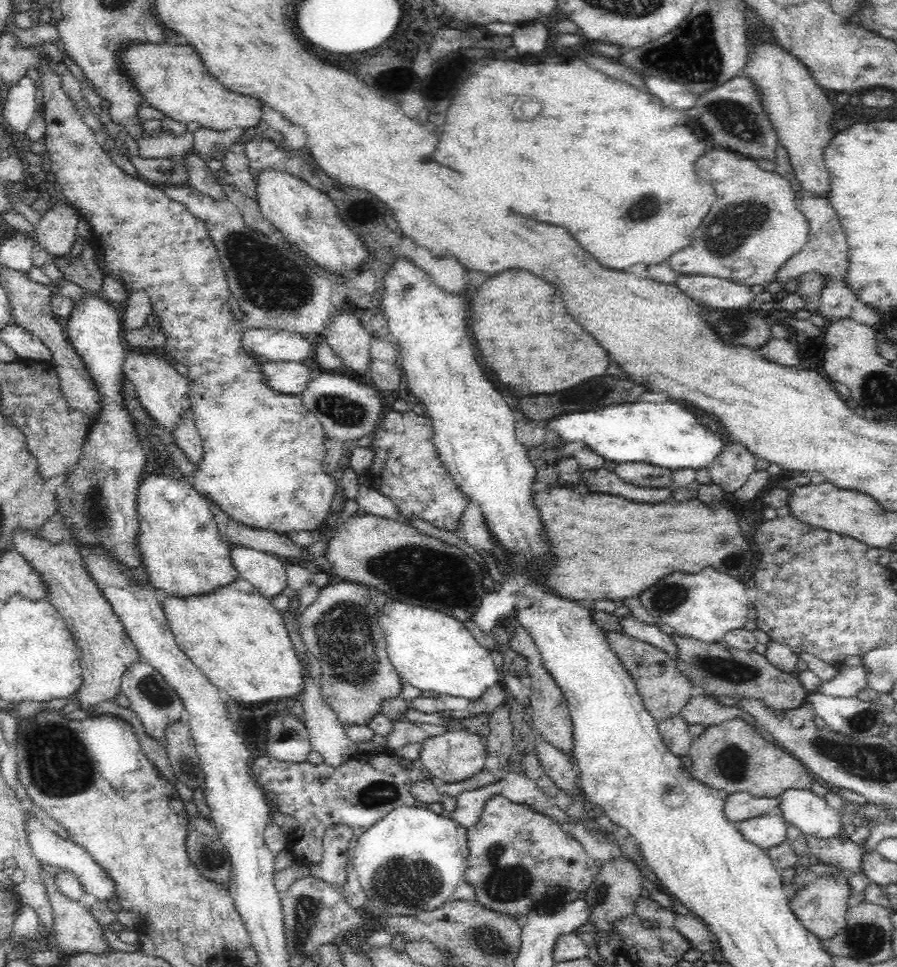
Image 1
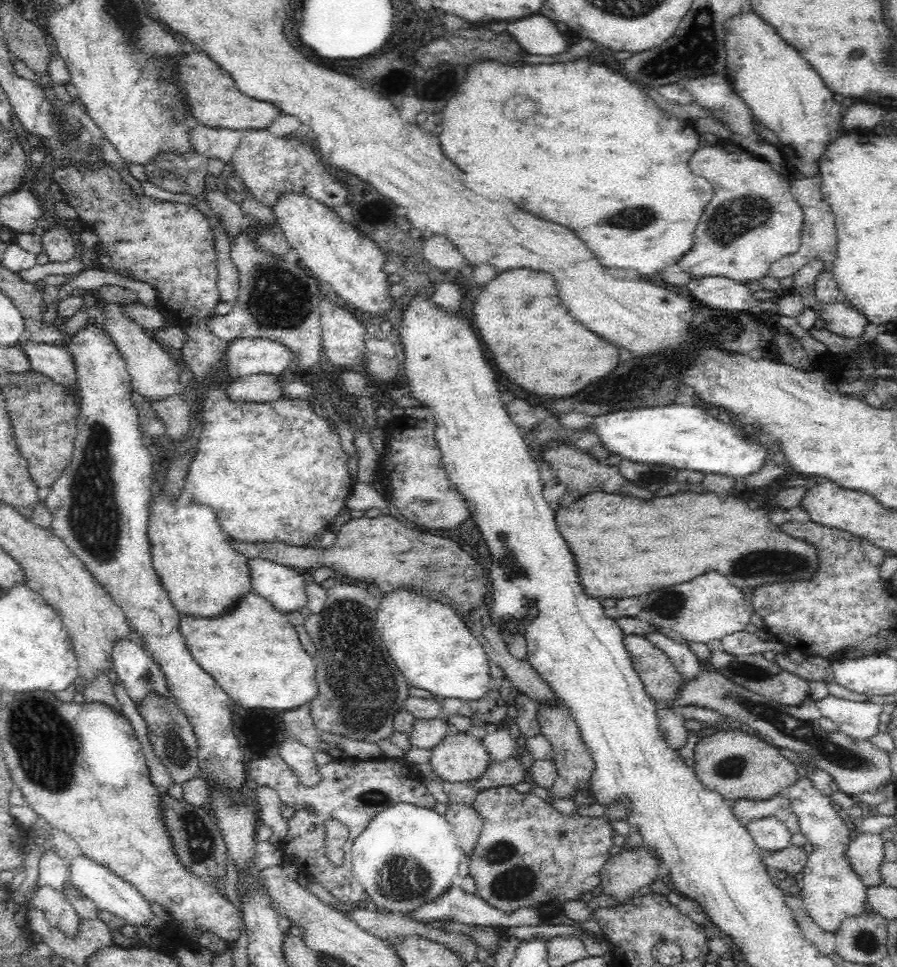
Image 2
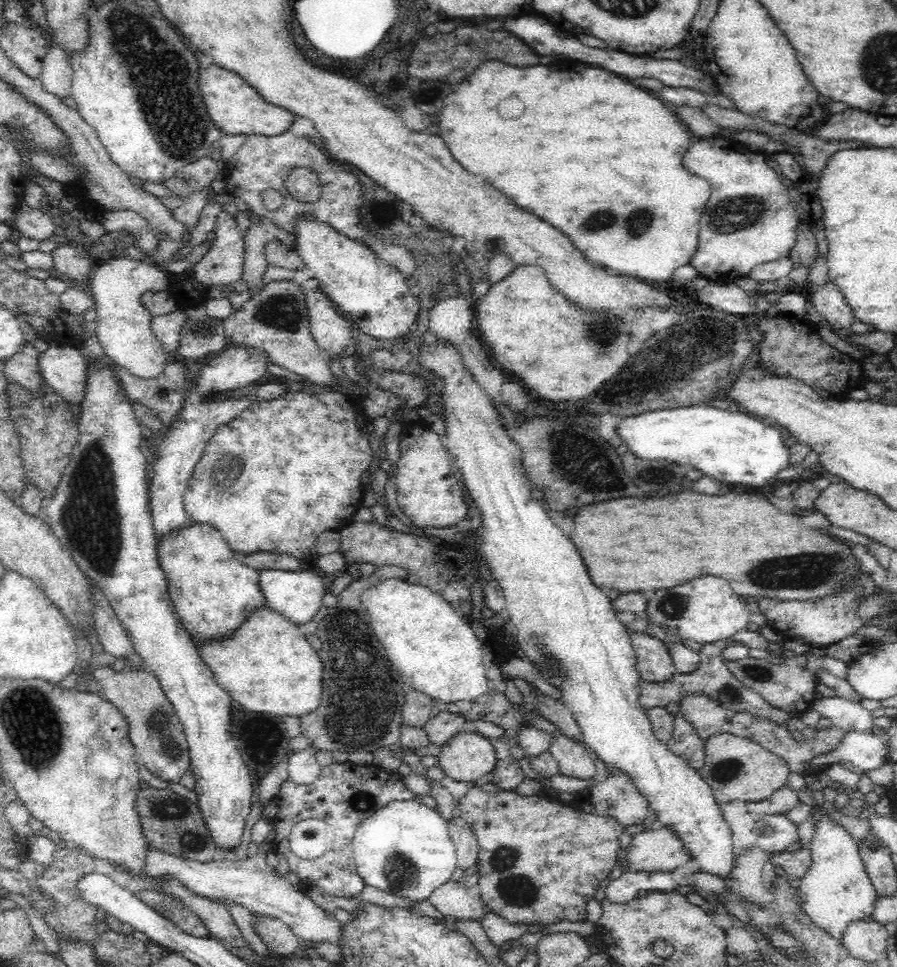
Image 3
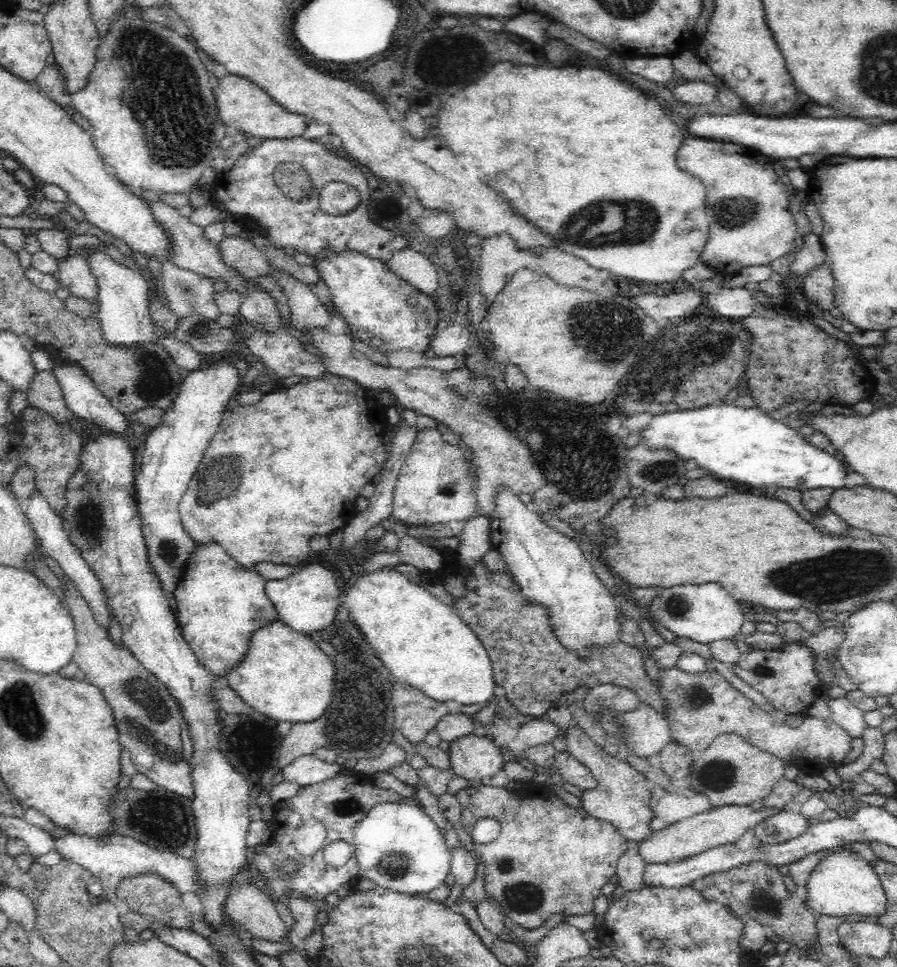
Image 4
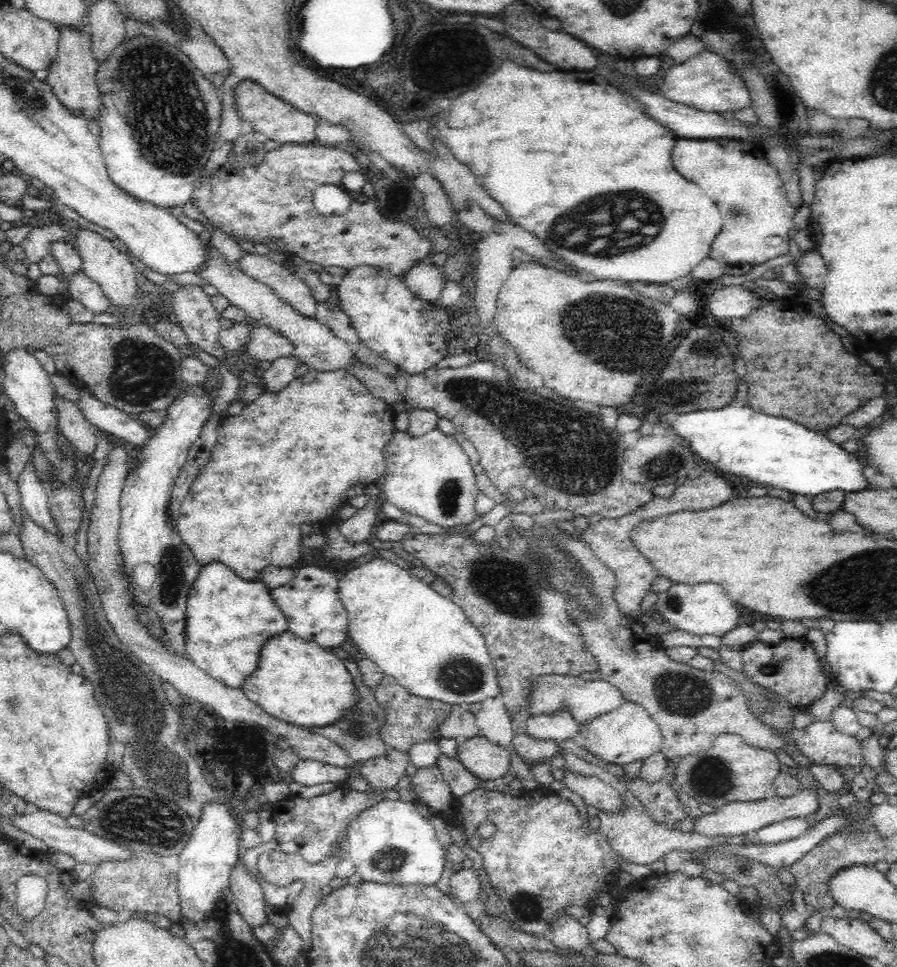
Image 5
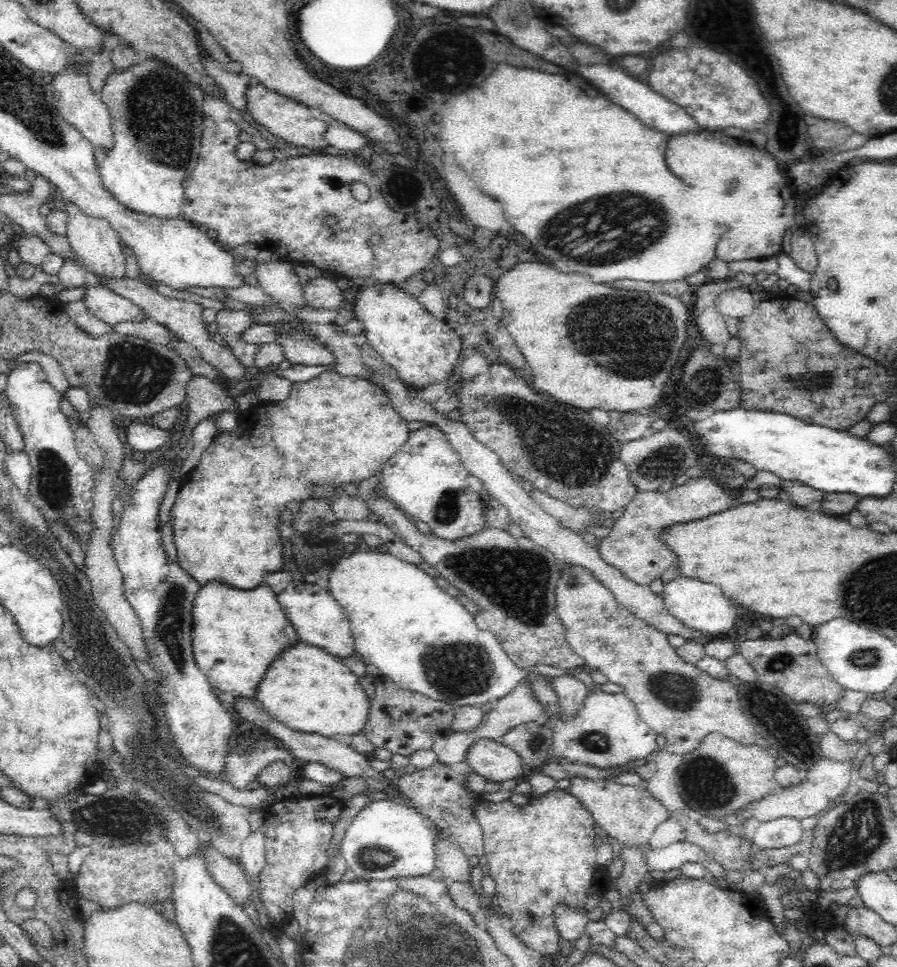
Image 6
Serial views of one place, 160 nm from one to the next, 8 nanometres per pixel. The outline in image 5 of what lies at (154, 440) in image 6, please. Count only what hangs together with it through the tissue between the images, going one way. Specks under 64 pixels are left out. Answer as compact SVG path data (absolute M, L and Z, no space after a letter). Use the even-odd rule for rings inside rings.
M80 388L78 409L94 429L109 432L121 440L125 446L140 448L151 436L151 430L141 423L136 423L132 416L111 405L98 401L88 389Z

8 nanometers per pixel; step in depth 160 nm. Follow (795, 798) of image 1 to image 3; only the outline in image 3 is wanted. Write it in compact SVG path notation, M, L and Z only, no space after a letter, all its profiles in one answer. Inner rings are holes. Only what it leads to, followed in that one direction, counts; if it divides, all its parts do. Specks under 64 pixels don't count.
M814 801L810 805L809 811L808 819L814 826L814 835L807 846L811 853L811 864L806 875L800 880L801 897L799 902L801 910L809 916L811 922L814 922L836 941L841 942L844 930L850 922L864 921L872 914L875 910L875 901L878 895L871 879L868 877L863 860L859 856L858 841L852 838L852 835L831 817L829 810L823 804Z

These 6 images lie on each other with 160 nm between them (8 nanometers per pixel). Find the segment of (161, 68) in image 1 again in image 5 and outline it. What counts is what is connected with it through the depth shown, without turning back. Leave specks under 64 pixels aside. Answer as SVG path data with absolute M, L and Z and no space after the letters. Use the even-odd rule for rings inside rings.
M240 81L232 91L234 91L232 97L234 97L236 115L240 117L247 128L254 130L262 139L274 140L281 144L311 143L314 140L318 119L315 115L306 114L304 111L296 109L254 81Z

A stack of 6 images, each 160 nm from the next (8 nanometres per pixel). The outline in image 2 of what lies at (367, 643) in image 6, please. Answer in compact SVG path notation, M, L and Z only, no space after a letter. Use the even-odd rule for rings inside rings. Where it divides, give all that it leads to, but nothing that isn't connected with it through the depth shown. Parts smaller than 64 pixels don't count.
M402 587L385 595L378 602L374 621L387 651L407 683L442 698L467 701L484 698L491 689L491 662L456 610L448 604L440 604L436 598L424 597L424 594Z

